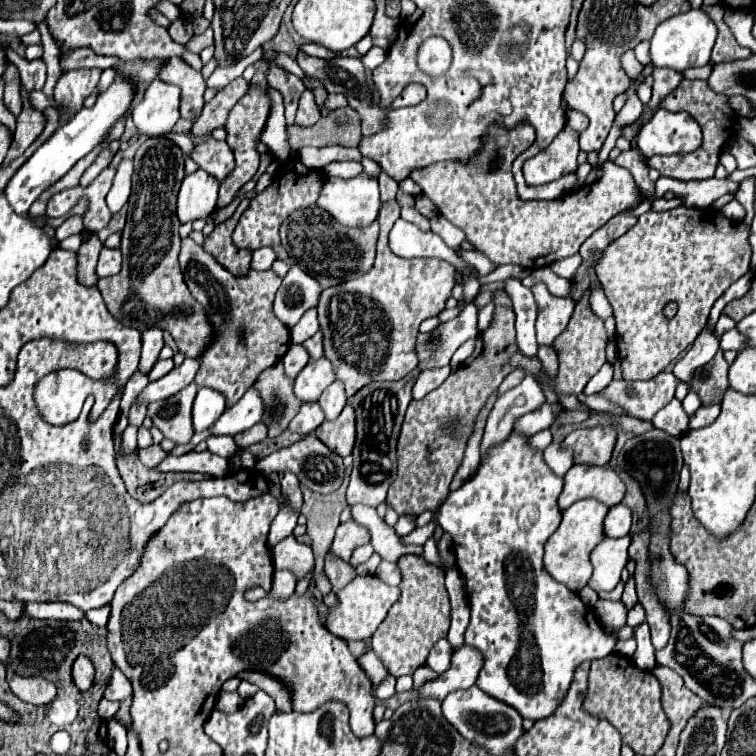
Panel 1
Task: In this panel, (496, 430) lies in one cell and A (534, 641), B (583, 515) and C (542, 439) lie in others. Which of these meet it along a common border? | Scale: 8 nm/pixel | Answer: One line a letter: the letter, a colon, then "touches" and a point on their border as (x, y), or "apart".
A: touches (496, 445)
B: apart
C: apart

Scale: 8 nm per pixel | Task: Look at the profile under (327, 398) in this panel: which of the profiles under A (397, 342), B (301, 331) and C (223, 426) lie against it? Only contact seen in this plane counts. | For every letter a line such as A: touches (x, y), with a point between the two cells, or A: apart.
A: touches (343, 387)
B: apart
C: apart

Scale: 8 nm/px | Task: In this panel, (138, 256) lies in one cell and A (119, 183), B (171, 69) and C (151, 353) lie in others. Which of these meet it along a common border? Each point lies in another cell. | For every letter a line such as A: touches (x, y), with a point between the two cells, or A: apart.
A: touches (131, 181)
B: apart
C: touches (152, 326)

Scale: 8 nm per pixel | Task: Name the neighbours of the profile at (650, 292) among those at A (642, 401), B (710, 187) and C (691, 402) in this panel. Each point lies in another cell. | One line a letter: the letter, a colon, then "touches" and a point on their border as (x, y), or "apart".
A: touches (640, 379)
B: touches (695, 207)
C: apart

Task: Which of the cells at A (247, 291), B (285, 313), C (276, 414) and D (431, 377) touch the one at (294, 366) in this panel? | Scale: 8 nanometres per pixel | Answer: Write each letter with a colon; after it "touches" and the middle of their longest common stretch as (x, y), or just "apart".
A: touches (285, 352)
B: apart
C: touches (284, 372)
D: apart

